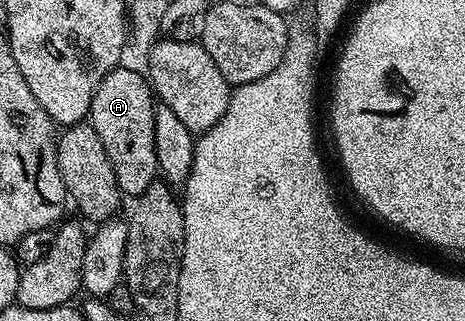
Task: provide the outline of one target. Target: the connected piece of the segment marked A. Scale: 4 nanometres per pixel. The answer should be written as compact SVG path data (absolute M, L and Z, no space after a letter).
M120 66L103 76L102 82L93 94L93 102L89 113L89 123L97 130L97 138L101 138L101 146L105 146L105 154L109 154L109 162L113 166L113 174L117 174L117 186L124 197L140 196L151 184L156 183L160 175L157 162L157 150L153 138L153 118L155 117L156 97L153 89L142 71L134 72L131 68Z

